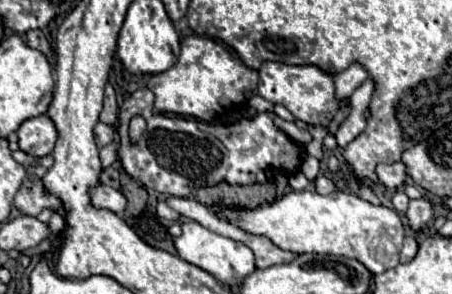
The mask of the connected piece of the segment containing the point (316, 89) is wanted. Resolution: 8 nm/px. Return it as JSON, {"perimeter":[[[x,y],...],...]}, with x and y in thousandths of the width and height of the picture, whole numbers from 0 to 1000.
{"perimeter":[[[611,207],[580,214],[571,316],[606,357],[628,357],[655,405],[681,425],[721,432],[748,371],[739,262],[699,221],[633,221]]]}

